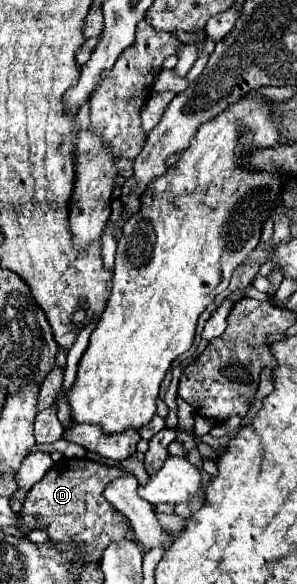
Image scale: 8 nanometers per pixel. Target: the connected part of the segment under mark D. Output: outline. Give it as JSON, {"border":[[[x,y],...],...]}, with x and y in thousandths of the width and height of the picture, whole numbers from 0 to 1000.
{"border":[[[293,783],[205,786],[91,844],[71,885],[111,906],[125,906],[118,885],[145,885],[152,892],[165,892],[165,902],[152,906],[165,913],[165,923],[219,930],[239,920],[259,920],[266,940],[279,940],[273,943],[279,957],[286,961],[333,961],[354,937],[374,926],[414,923],[414,916],[428,909],[428,896],[387,878],[387,868],[347,851],[354,830],[367,824],[380,824],[387,817],[394,817],[387,800],[360,800],[360,796],[306,789]]]}

